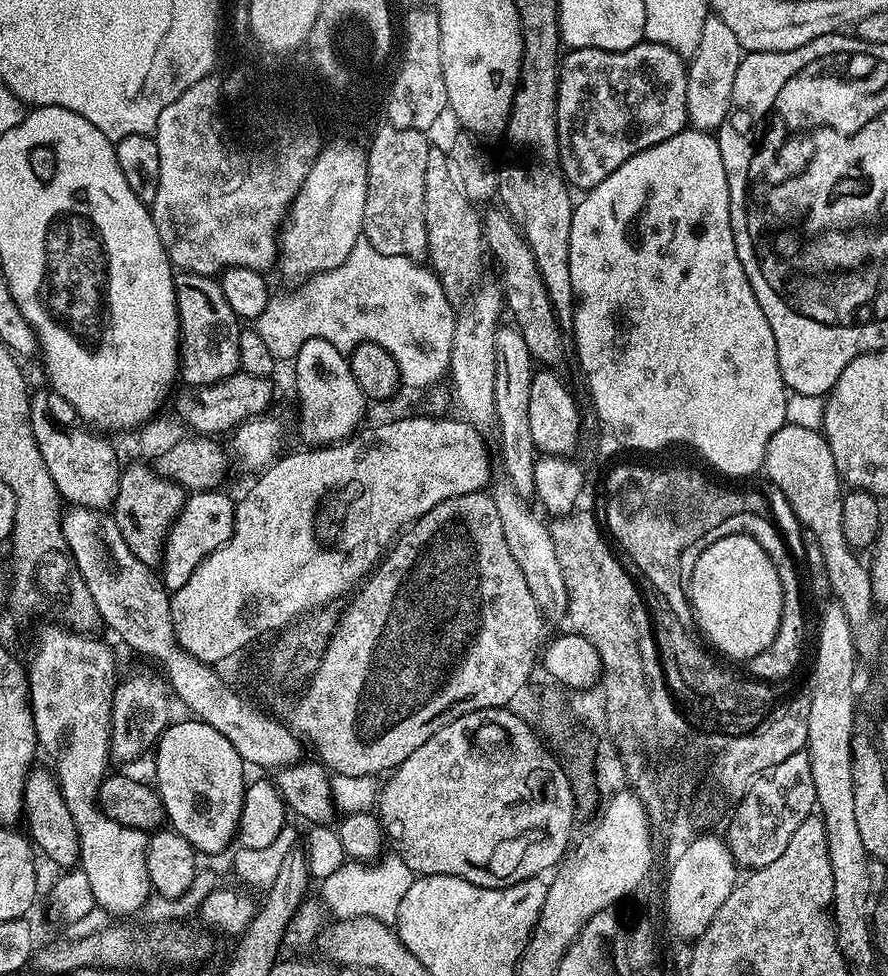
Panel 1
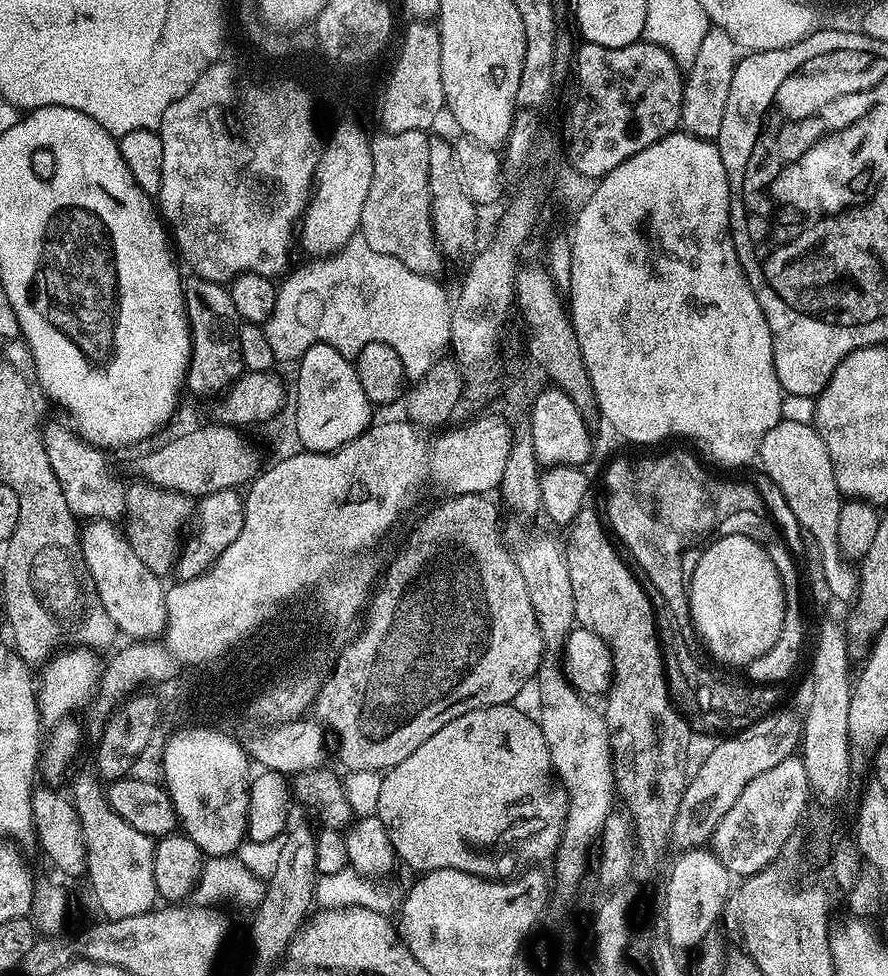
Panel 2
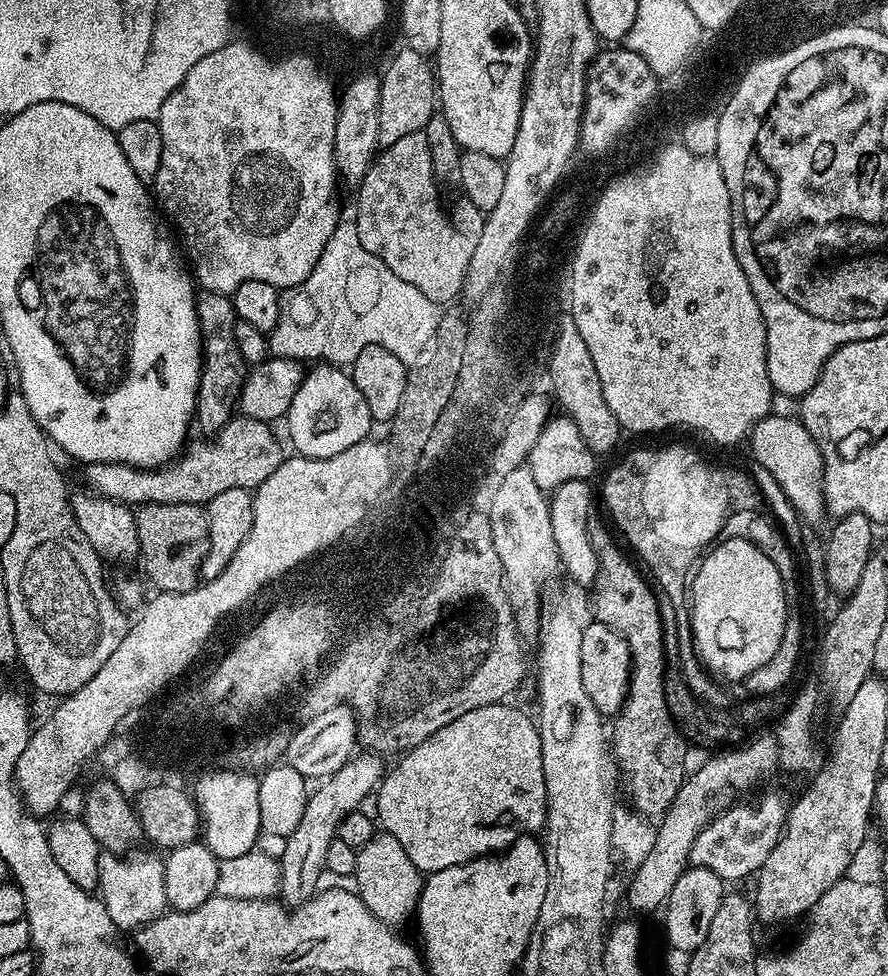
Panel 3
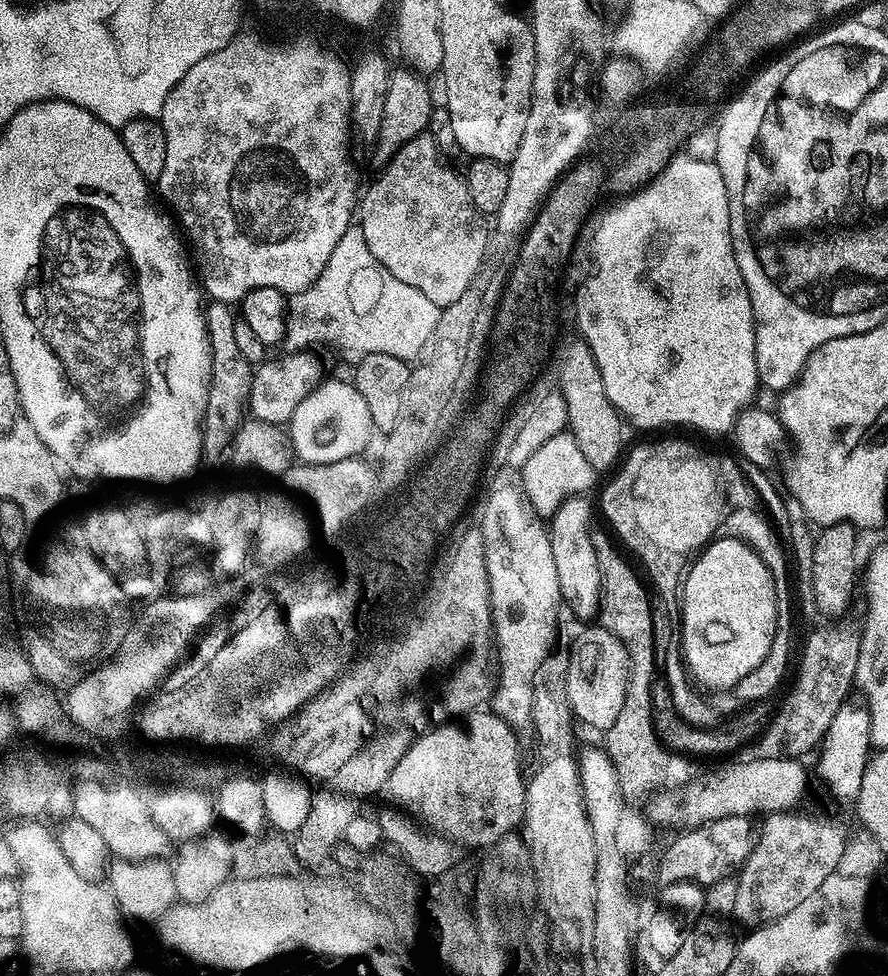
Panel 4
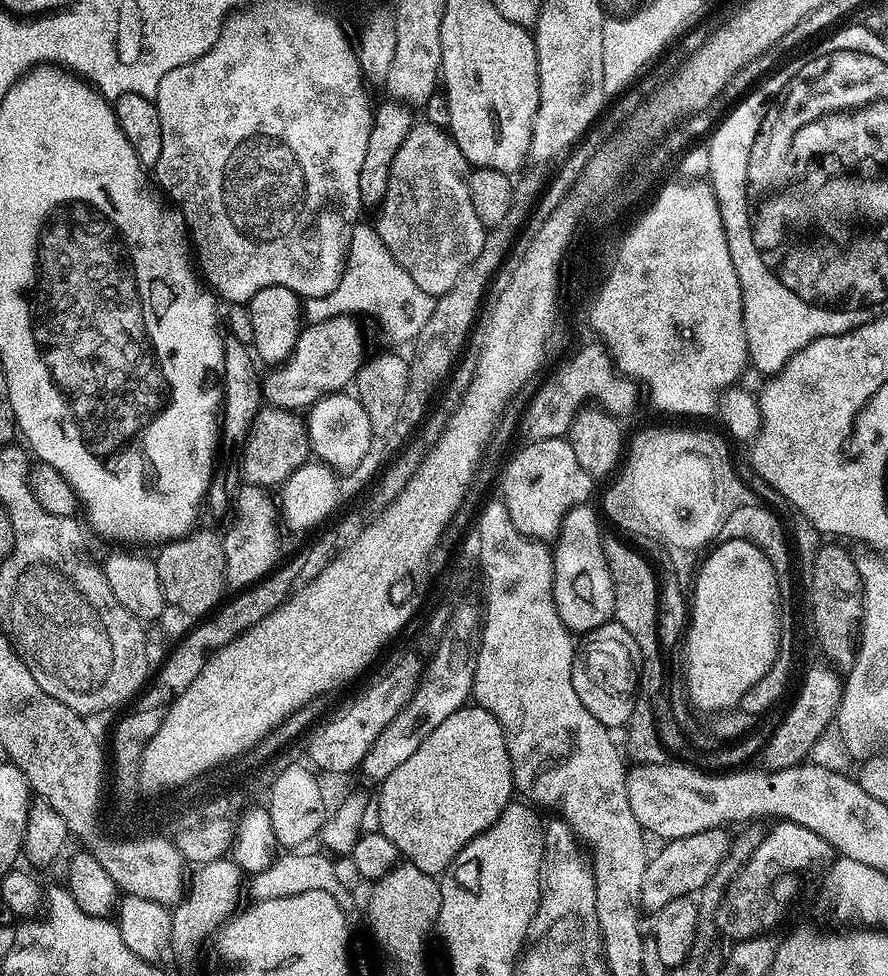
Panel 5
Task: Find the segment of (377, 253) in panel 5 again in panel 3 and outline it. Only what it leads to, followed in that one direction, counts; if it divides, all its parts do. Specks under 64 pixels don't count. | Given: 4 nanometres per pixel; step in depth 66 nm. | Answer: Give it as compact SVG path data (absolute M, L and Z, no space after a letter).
M344 218L336 225L336 232L326 246L326 250L322 252L322 258L318 258L312 273L301 284L296 285L295 288L289 288L283 293L280 317L274 326L274 330L267 333L266 336L268 350L278 360L295 360L297 362L312 360L311 362L327 362L333 366L350 366L356 361L358 354L362 354L362 350L377 344L386 350L390 350L390 354L394 354L394 358L398 358L403 364L412 366L427 353L432 339L436 336L441 315L441 309L436 301L426 298L426 294L422 294L422 290L410 286L410 282L402 282L402 278L398 278L398 274L394 274L394 270L390 270L390 266L386 266L374 254L370 254L370 250L366 250L366 246L362 246L362 238L358 238L358 230L355 223L351 219Z

